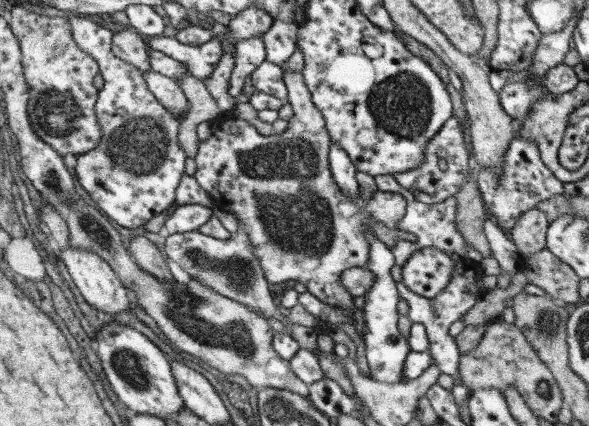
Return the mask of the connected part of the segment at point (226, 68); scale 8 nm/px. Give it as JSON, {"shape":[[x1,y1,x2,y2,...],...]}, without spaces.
{"shape":[[223,51,221,60,216,65,213,73,209,75,209,79,203,80,207,92,209,92,211,98,217,102,221,111,233,110,239,103,235,102,227,92,227,89,229,89,230,76,234,67,235,58]]}

